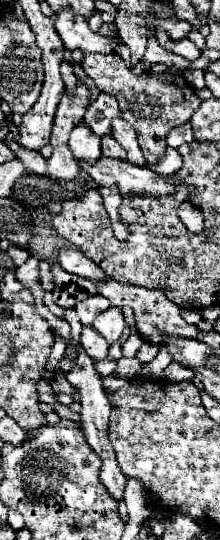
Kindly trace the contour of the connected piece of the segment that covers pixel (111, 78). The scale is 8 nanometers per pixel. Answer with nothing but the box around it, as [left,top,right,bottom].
[82,53,202,163]

